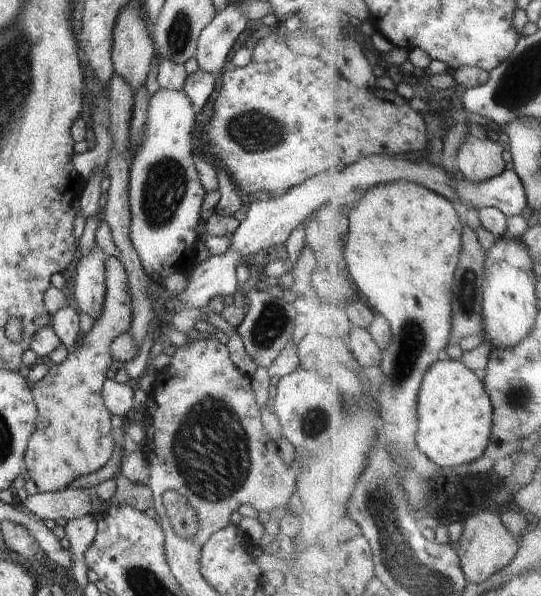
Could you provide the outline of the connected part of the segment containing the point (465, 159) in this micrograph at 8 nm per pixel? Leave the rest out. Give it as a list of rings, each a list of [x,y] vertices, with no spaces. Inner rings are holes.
[[[468,134],[459,150],[459,169],[471,181],[494,179],[507,171],[504,152],[508,149],[509,146],[502,142]]]

